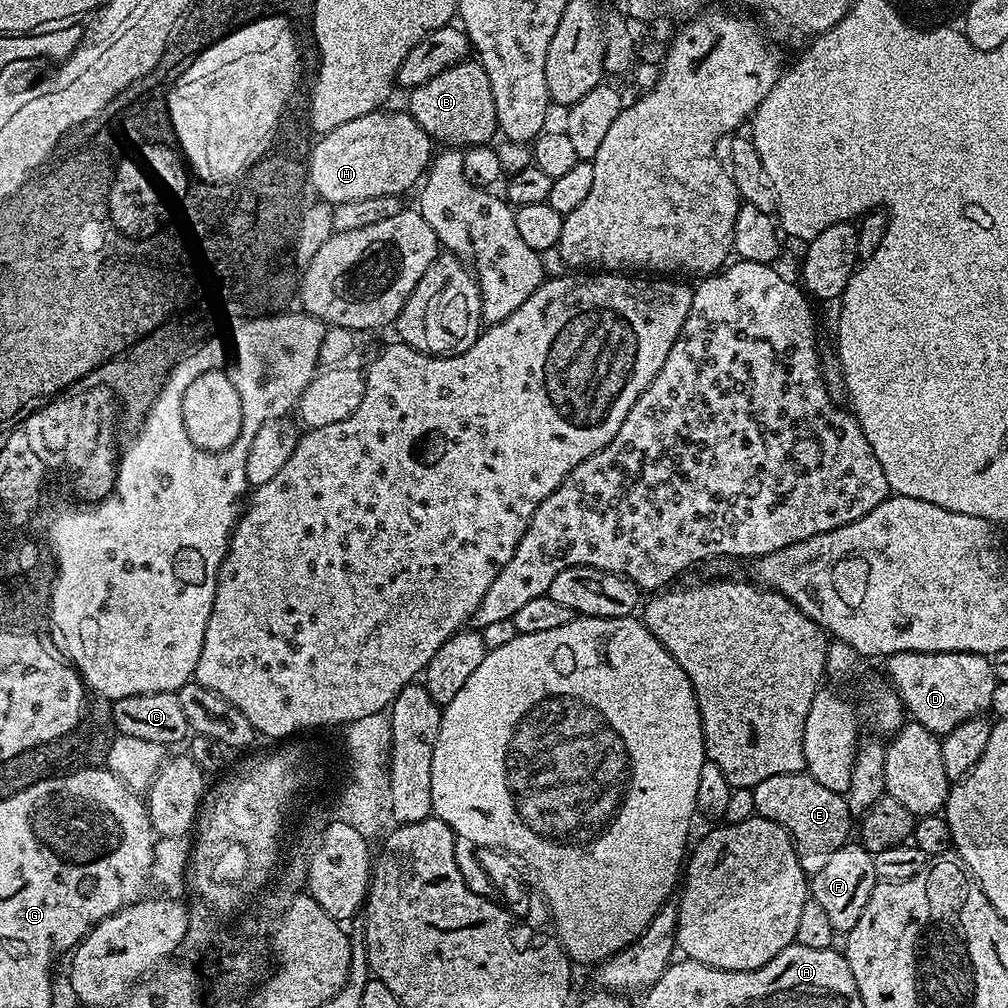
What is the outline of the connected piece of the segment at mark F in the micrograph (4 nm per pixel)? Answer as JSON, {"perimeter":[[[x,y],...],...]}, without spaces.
{"perimeter":[[[849,842],[834,850],[834,855],[826,861],[826,866],[822,866],[822,870],[811,873],[810,899],[822,906],[823,912],[830,917],[830,926],[834,926],[837,932],[847,934],[854,926],[858,926],[858,918],[862,918],[862,910],[866,910],[866,902],[870,902],[870,894],[877,882],[873,853],[867,852],[858,842]]]}

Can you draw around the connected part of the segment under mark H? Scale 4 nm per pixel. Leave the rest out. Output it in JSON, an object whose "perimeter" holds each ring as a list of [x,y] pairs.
{"perimeter":[[[377,110],[366,113],[364,117],[355,118],[332,130],[326,138],[315,141],[316,149],[310,152],[308,175],[310,184],[316,187],[316,192],[321,201],[329,205],[349,204],[362,198],[375,196],[400,196],[407,188],[415,189],[418,181],[425,175],[430,161],[433,159],[434,141],[431,136],[418,126],[418,122],[407,111],[386,112]]]}

